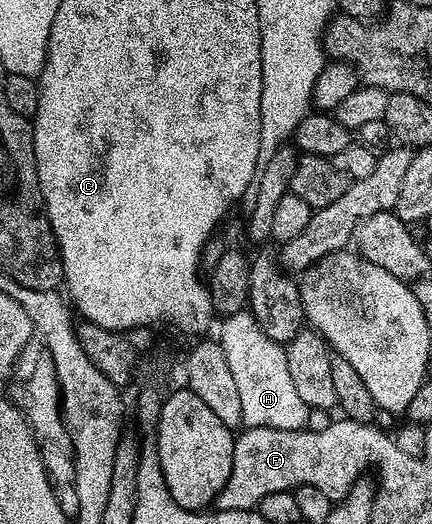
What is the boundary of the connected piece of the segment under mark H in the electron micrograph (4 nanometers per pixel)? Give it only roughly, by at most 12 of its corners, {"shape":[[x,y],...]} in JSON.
{"shape":[[244,309],[217,341],[242,426],[302,431],[286,350]]}

